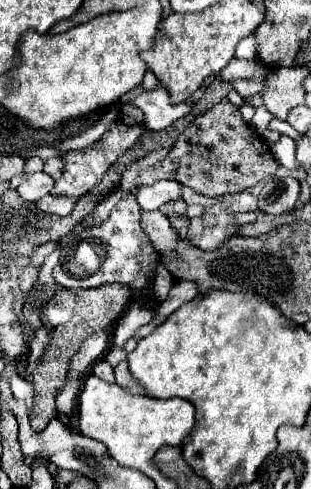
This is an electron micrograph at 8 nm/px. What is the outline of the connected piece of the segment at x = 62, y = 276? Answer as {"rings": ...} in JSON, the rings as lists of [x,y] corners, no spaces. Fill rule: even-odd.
{"rings":[[[131,193],[123,195],[123,199],[111,211],[105,223],[85,229],[85,233],[75,239],[75,241],[89,239],[85,243],[89,243],[91,247],[91,257],[89,253],[77,253],[77,245],[75,245],[73,257],[63,257],[53,269],[55,281],[65,289],[89,289],[105,283],[123,283],[131,289],[143,289],[147,283],[147,275],[143,273],[143,263],[139,263],[139,255],[143,253],[145,245],[149,245],[149,237],[143,233],[139,225],[139,211],[141,209],[135,197]],[[91,241],[95,241],[95,251]]]}

